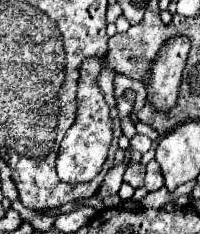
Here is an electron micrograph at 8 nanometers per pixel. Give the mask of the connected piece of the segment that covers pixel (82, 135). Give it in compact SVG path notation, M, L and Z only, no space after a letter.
M82 66L82 78L78 86L78 116L74 126L66 132L60 152L56 158L56 168L58 168L58 178L62 182L78 184L78 182L88 182L92 180L100 170L108 154L108 146L112 142L112 128L110 128L110 114L108 106L104 104L104 98L96 86L96 76L100 66Z

